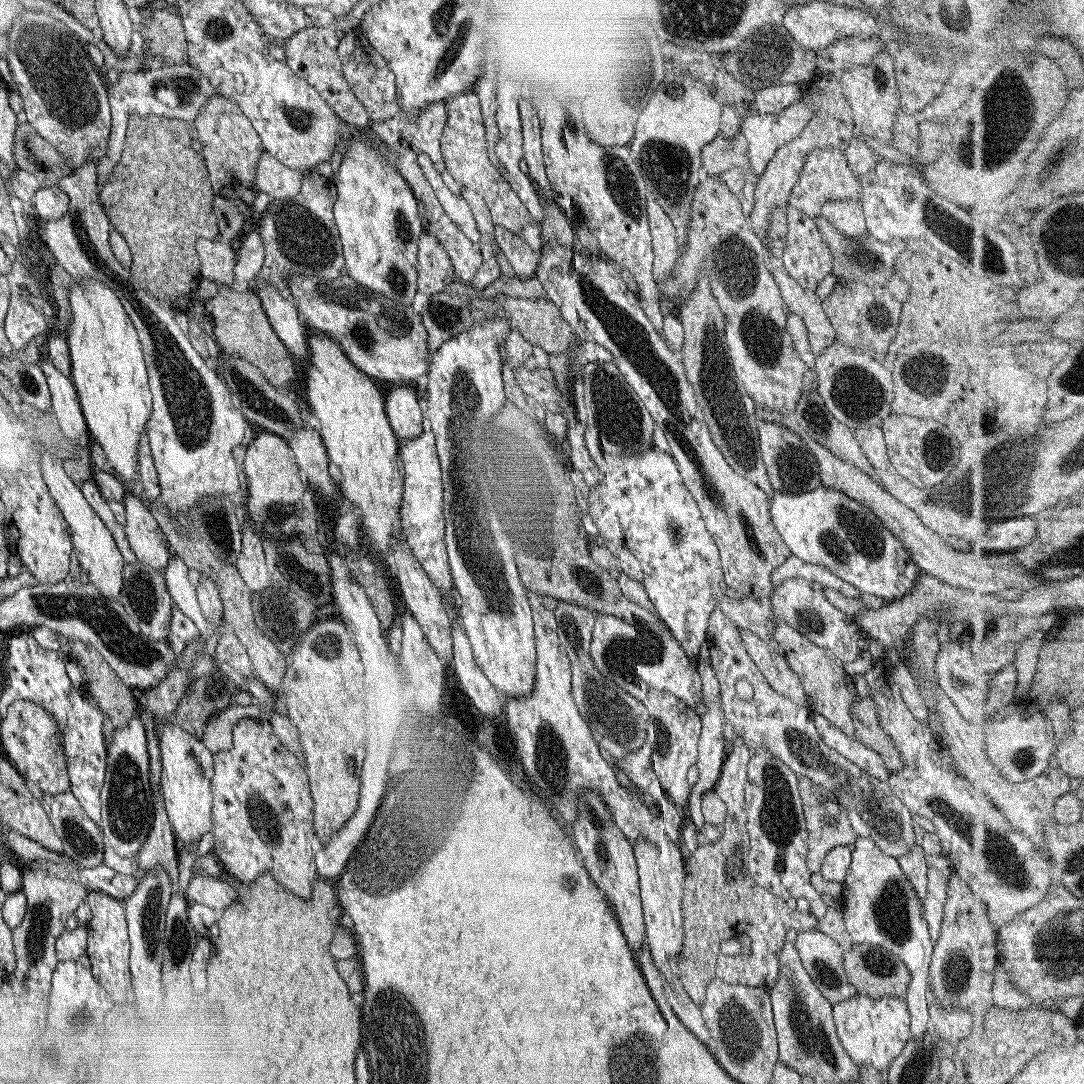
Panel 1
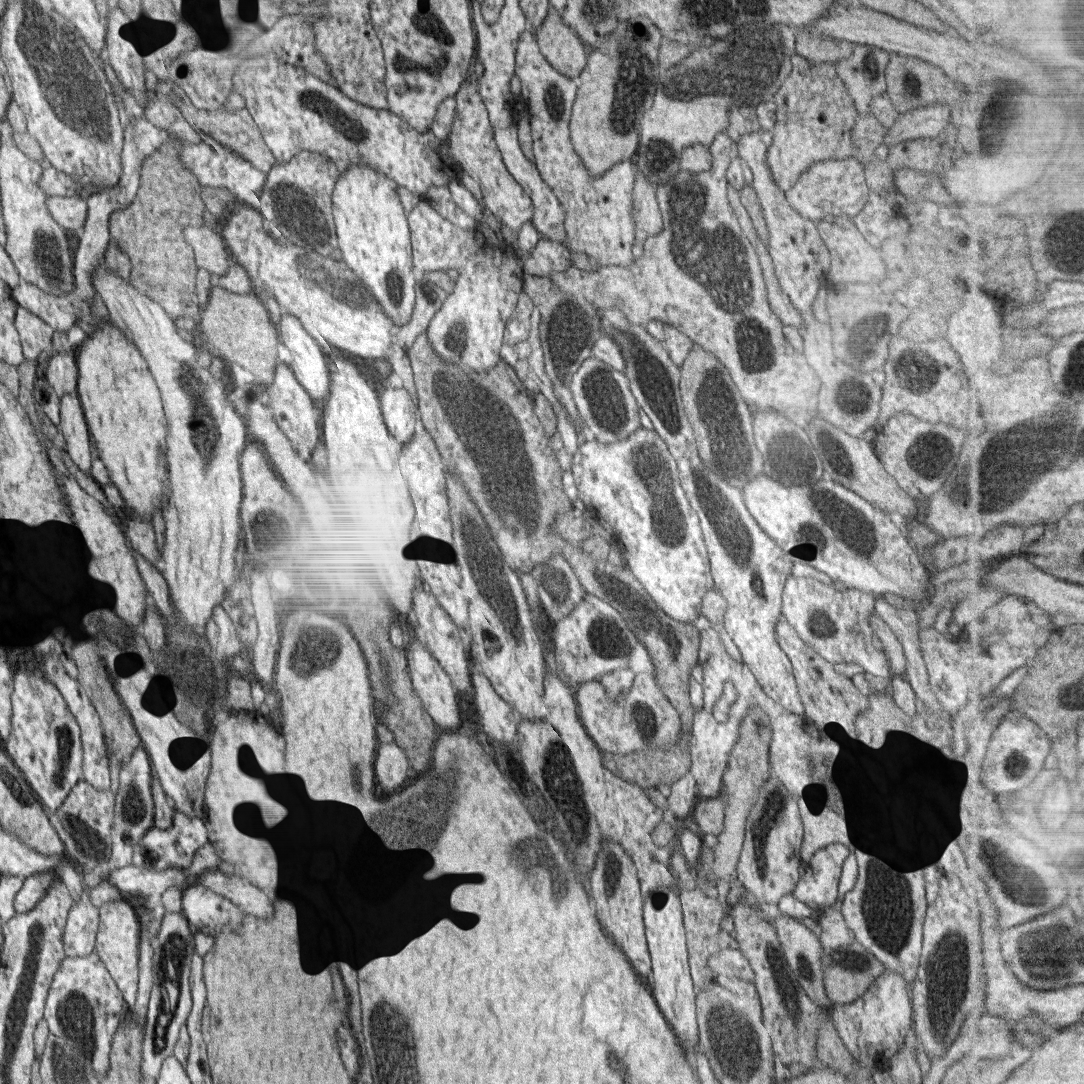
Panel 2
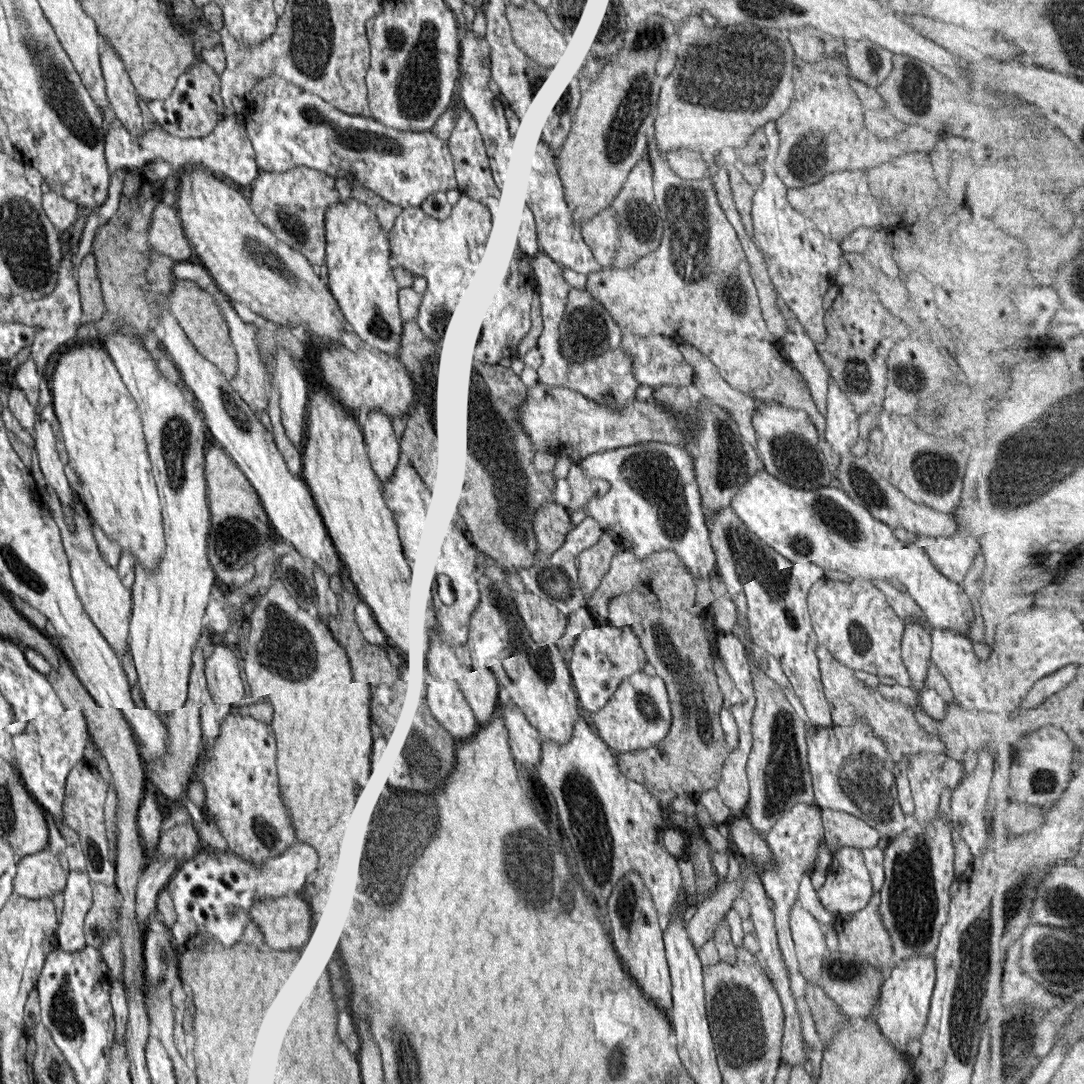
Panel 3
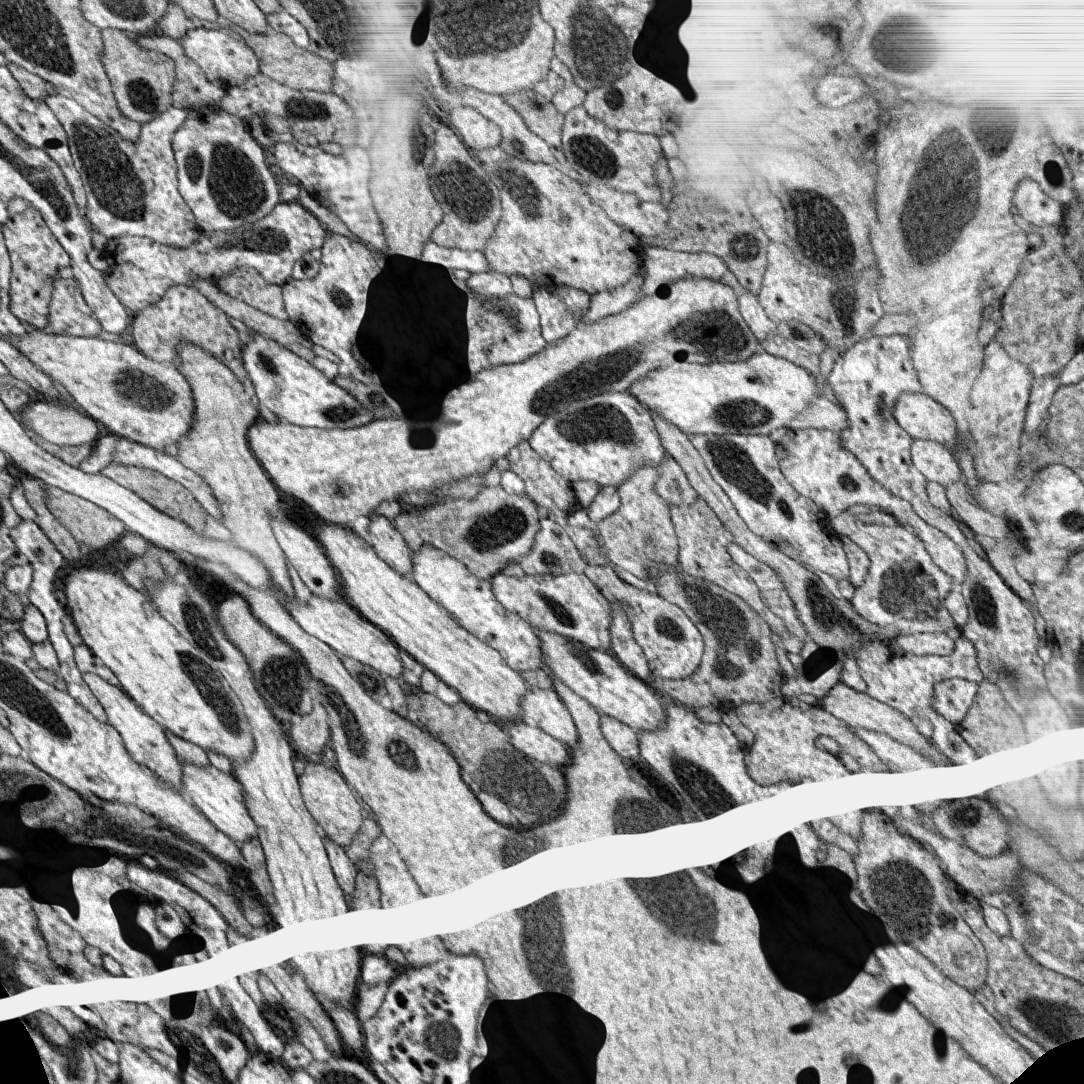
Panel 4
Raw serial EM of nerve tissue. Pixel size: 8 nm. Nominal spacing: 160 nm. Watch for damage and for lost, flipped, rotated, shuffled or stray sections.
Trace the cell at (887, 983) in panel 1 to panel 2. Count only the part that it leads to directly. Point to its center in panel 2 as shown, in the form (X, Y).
(849, 971)

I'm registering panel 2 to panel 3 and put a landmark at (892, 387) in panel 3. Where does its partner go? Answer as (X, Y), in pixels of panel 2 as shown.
(886, 375)

